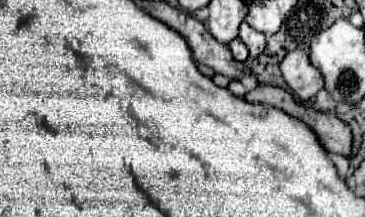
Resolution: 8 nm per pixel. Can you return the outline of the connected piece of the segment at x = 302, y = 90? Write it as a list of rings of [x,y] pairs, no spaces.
[[[296,49],[288,53],[280,63],[280,71],[300,101],[310,101],[322,89],[322,75],[310,65],[308,51]]]

